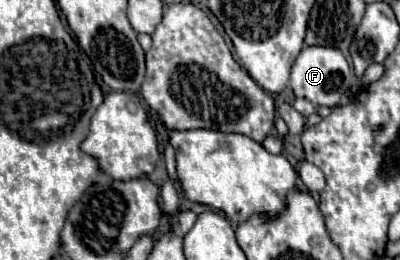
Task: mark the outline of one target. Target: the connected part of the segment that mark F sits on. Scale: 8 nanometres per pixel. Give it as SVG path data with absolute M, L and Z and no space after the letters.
M306 46L300 56L296 58L290 74L290 86L296 94L296 98L306 98L314 106L338 106L342 94L346 94L352 86L352 72L346 56L338 48L328 46Z

